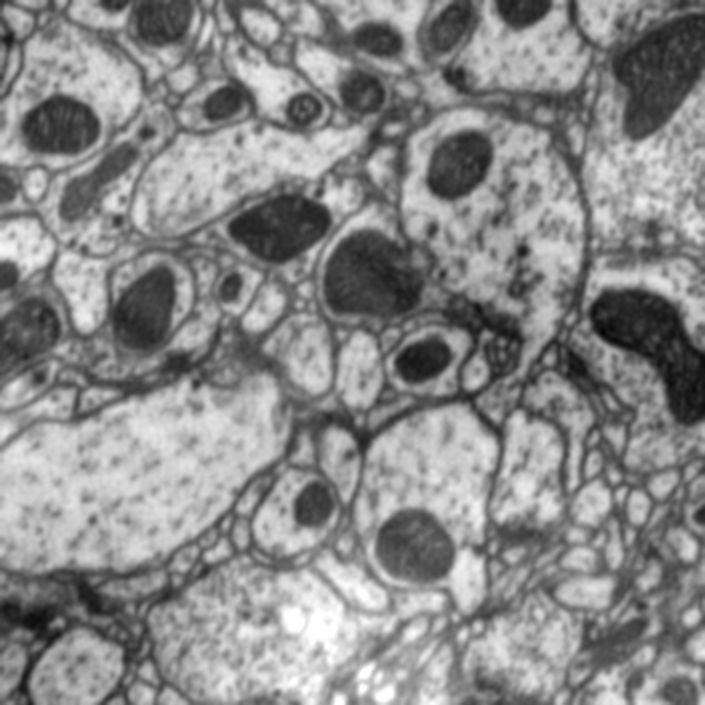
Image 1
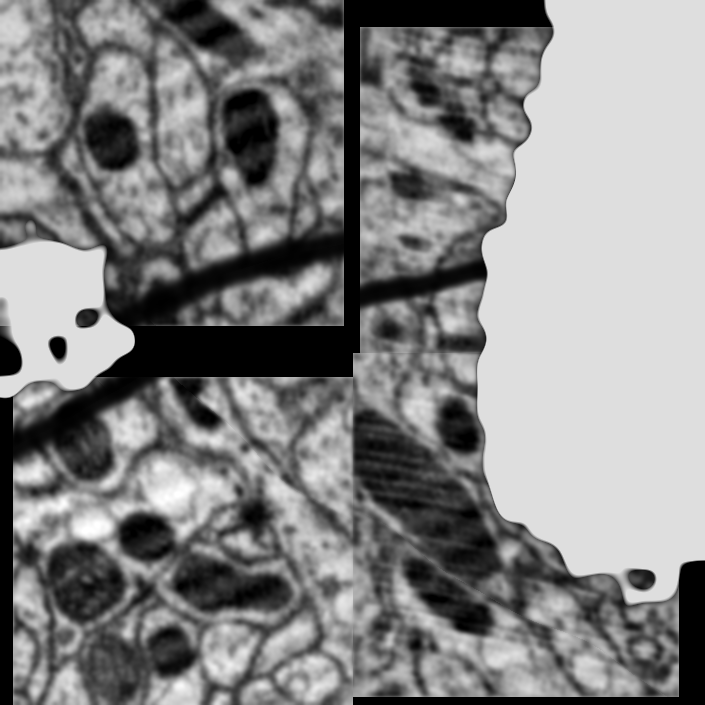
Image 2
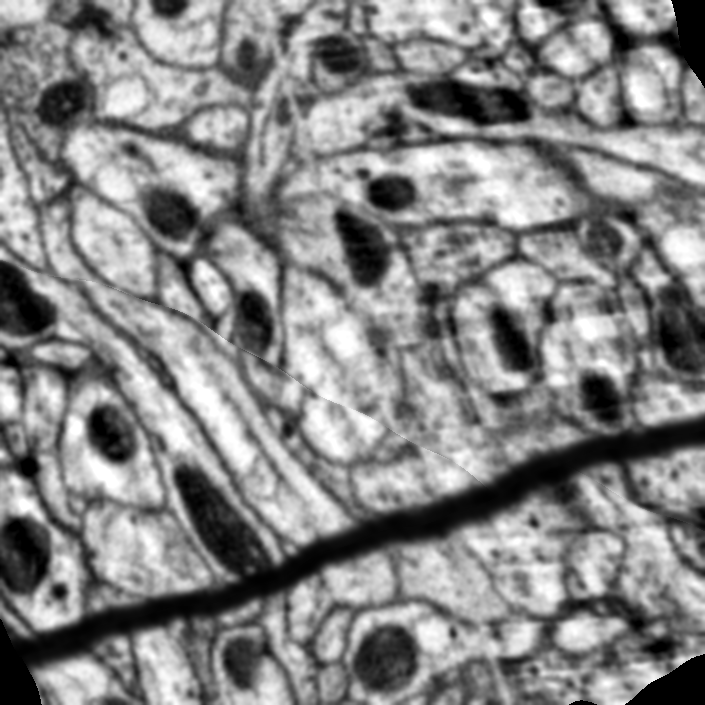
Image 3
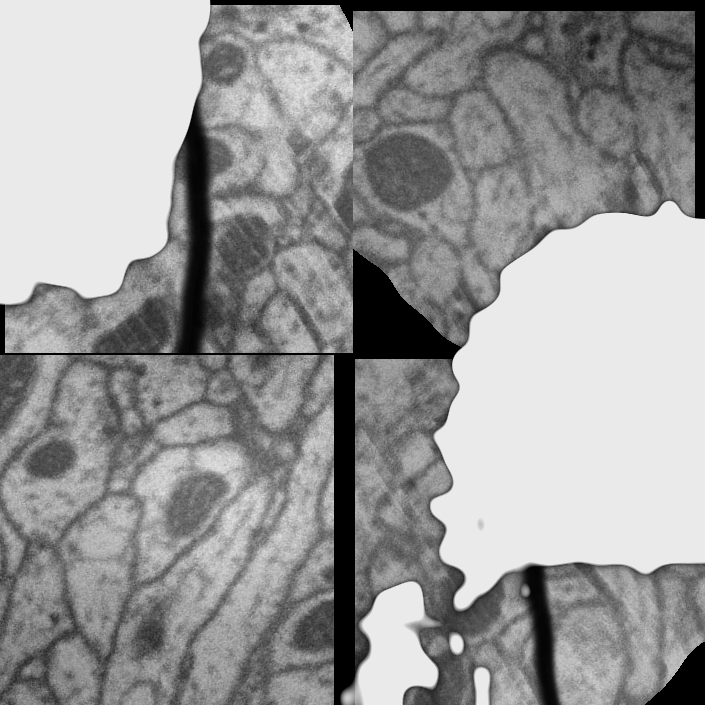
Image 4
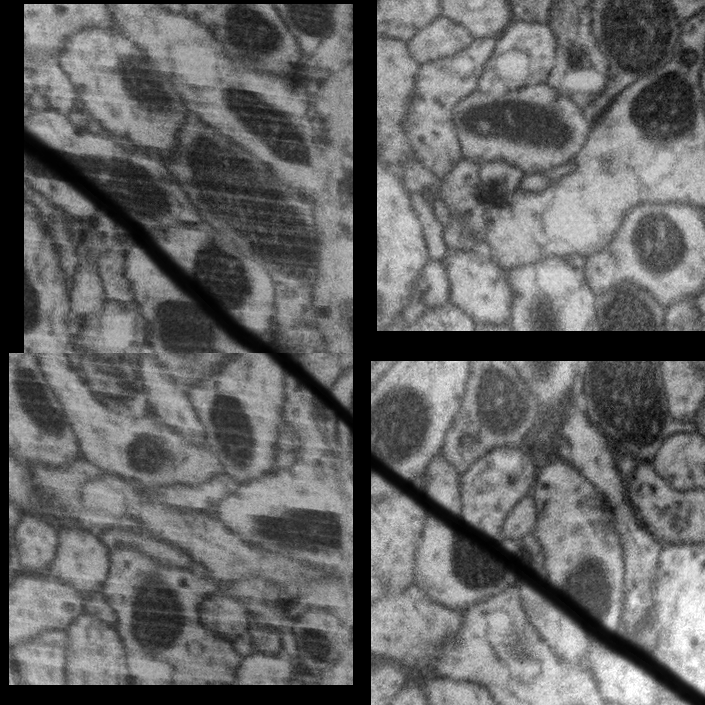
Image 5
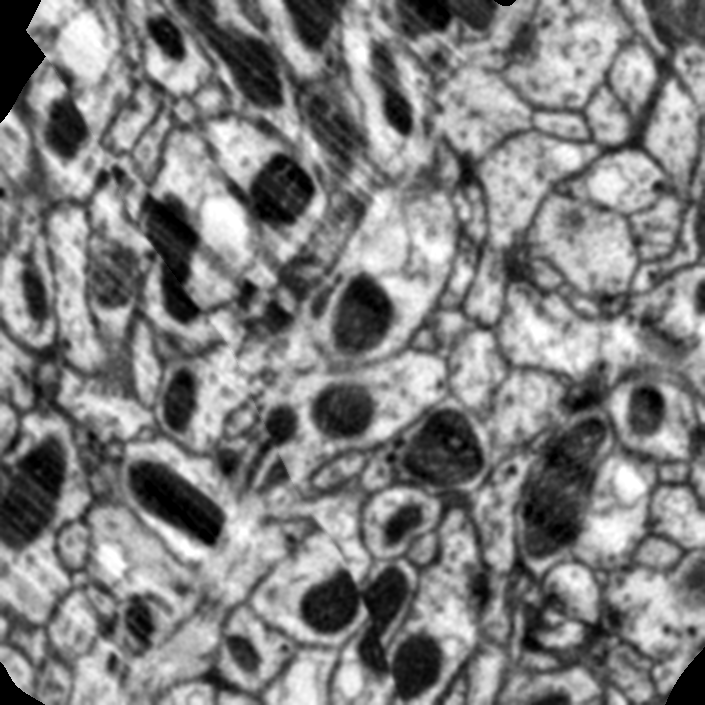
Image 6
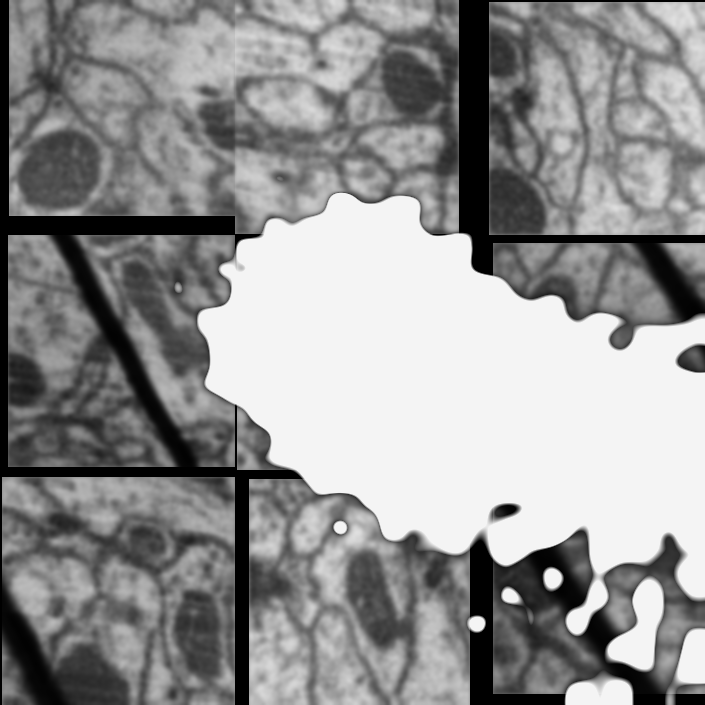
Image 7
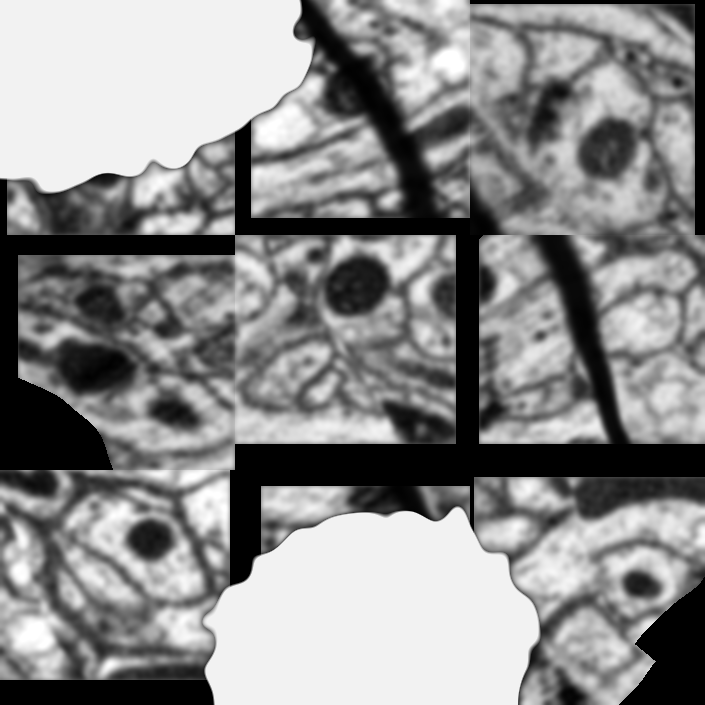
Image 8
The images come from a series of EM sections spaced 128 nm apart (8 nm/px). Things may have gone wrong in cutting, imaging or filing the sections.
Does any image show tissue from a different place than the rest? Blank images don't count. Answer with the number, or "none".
1

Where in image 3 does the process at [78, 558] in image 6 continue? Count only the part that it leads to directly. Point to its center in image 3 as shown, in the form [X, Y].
[428, 55]

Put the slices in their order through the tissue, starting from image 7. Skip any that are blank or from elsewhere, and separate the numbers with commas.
7, 4, 3, 8, 2, 5, 6

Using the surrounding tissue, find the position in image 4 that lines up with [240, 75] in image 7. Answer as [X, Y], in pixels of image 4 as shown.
[280, 292]

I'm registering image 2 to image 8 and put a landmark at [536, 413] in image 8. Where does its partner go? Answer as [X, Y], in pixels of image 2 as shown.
[468, 676]

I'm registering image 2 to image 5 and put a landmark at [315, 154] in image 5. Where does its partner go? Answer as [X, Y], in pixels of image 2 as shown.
[384, 555]

